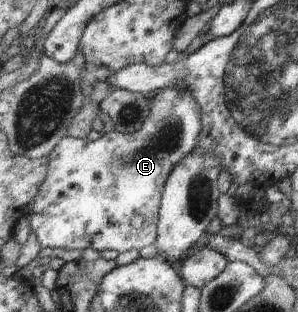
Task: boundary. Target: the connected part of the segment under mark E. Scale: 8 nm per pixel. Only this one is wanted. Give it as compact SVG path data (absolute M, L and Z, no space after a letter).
M169 86L169 88L163 88L159 92L155 93L156 96L151 101L149 116L145 118L143 126L137 130L137 132L125 132L121 133L115 130L114 132L107 132L99 140L91 142L91 140L77 139L74 137L64 137L59 140L59 143L51 150L49 154L49 161L47 166L47 175L43 184L39 188L37 195L33 202L33 208L31 208L31 214L29 215L29 224L33 234L36 235L37 241L41 245L41 248L63 248L67 250L79 249L85 250L86 248L93 248L94 250L107 253L108 251L117 251L123 253L129 250L141 251L147 246L155 245L157 241L157 222L158 213L160 210L160 201L163 194L163 188L171 174L171 170L187 157L187 154L191 154L197 147L197 138L201 133L201 118L199 118L199 106L195 102L195 98L185 92L183 88L179 86Z

